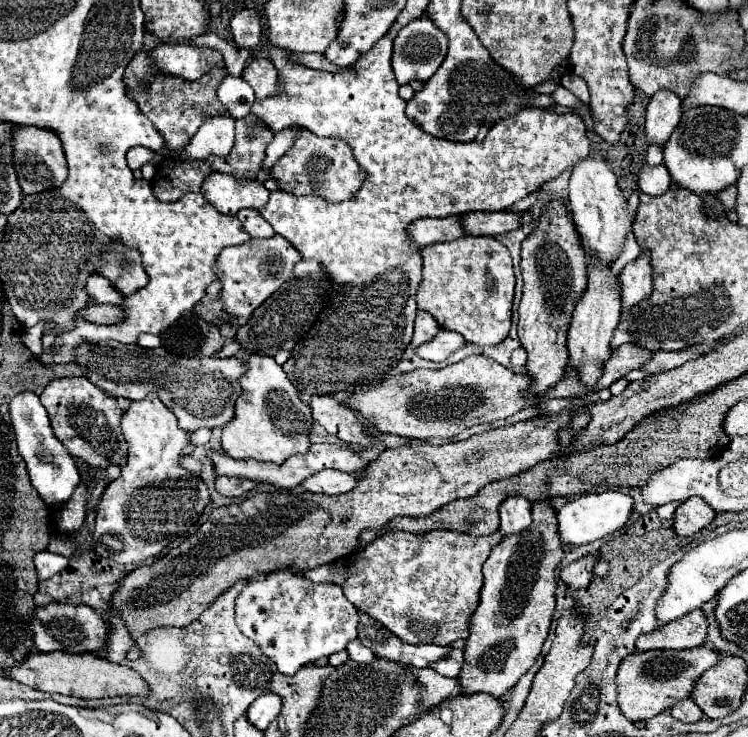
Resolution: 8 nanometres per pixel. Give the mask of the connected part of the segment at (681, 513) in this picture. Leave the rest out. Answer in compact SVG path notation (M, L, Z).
M692 497L676 509L672 529L678 537L688 537L688 535L694 535L700 529L708 527L712 523L714 515L716 515L714 509L706 501L702 501L700 497Z

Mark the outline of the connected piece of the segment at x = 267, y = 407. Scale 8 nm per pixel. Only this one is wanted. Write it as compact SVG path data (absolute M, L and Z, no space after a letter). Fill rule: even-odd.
M252 355L248 359L248 373L240 385L242 395L236 401L236 415L222 429L222 449L228 457L282 465L288 457L310 449L312 411L300 401L298 391L274 357Z

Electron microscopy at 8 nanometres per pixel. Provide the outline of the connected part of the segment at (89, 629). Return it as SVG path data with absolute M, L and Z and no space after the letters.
M48 603L36 607L30 615L32 641L38 651L66 651L66 653L92 653L106 647L106 637L110 629L106 621L88 605L70 605L70 603Z

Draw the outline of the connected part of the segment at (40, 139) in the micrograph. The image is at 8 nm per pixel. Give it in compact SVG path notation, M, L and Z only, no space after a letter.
M18 127L12 133L12 149L14 149L14 169L24 195L58 187L66 179L68 169L62 153L62 143L52 131L38 129L38 127Z

